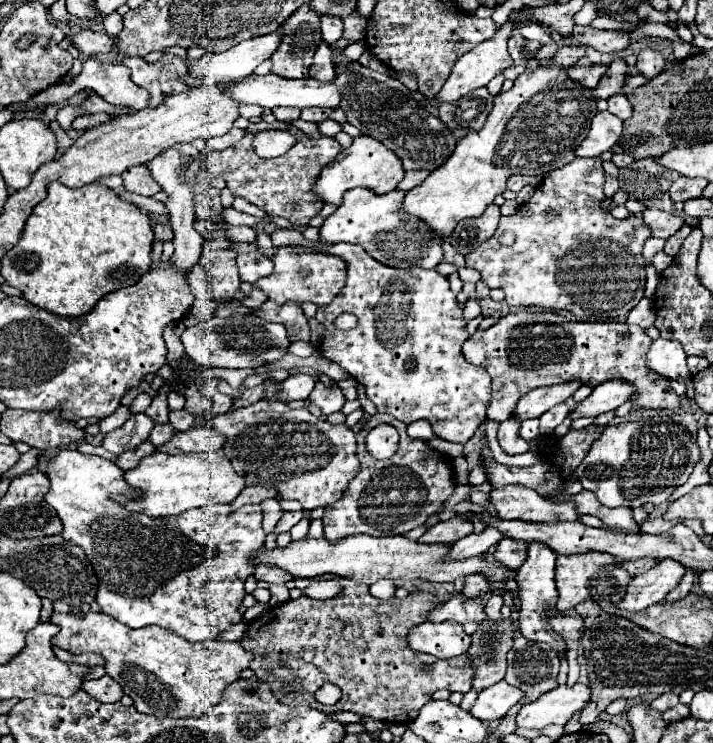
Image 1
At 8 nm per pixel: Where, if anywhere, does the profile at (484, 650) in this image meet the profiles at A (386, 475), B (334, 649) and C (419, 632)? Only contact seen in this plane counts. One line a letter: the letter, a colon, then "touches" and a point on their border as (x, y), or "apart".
A: apart
B: touches (473, 668)
C: touches (470, 644)

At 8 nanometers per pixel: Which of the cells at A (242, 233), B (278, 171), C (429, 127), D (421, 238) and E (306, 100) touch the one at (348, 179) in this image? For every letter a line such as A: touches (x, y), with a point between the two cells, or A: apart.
A: apart
B: touches (318, 178)
C: touches (387, 148)
D: touches (367, 188)
E: apart

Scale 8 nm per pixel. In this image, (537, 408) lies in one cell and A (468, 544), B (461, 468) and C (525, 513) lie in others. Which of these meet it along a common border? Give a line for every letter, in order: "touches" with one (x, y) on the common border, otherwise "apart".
A: apart
B: apart
C: apart

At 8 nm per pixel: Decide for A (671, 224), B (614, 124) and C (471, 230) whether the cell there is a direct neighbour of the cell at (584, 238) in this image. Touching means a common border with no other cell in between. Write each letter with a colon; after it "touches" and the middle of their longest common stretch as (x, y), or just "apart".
A: touches (647, 226)
B: touches (587, 157)
C: touches (487, 239)

